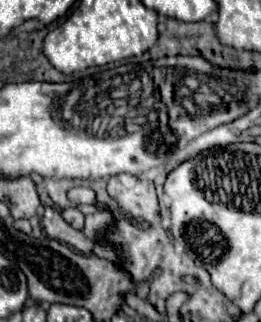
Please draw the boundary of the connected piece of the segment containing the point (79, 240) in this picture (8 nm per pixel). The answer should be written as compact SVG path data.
M46 207L40 215L40 225L42 229L46 231L46 235L50 239L56 239L60 243L66 243L70 247L74 247L76 251L84 253L84 255L90 255L92 253L92 241L78 229L70 227L62 217L60 217L60 211L58 209L52 209L52 207Z

